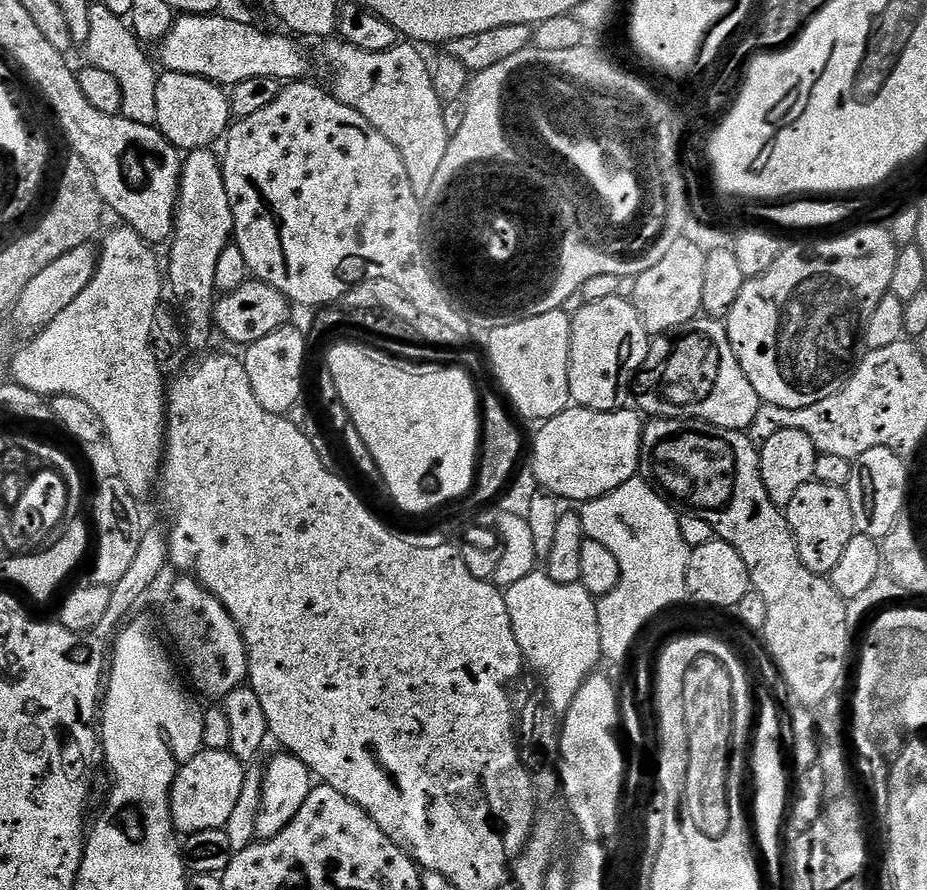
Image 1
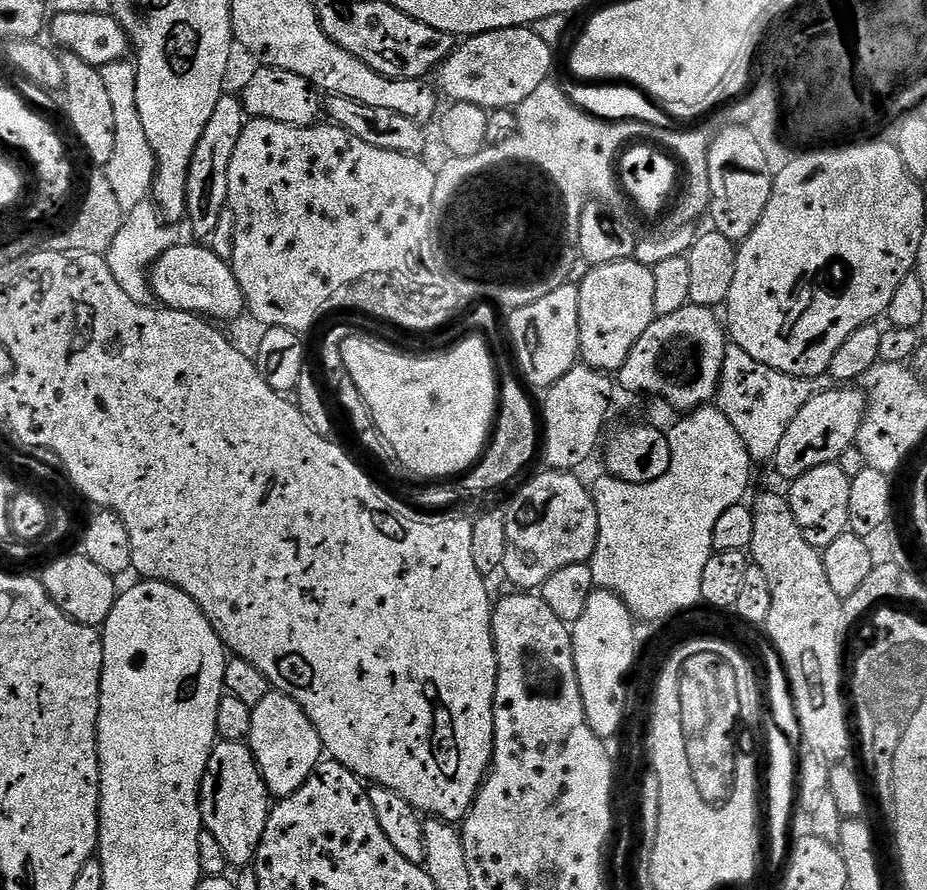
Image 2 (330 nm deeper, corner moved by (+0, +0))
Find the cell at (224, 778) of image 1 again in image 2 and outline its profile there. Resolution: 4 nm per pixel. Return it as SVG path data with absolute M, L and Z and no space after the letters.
M229 740L217 743L216 748L210 754L204 780L200 783L200 823L203 831L214 834L215 840L222 845L222 851L226 853L229 865L233 869L247 869L255 861L256 851L262 842L262 834L266 830L269 811L268 787L247 743L235 744Z

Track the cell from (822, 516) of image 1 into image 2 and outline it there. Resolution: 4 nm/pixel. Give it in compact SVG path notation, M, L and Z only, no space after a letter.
M839 463L806 470L806 474L787 485L786 499L794 514L794 522L798 522L798 530L802 530L802 538L806 538L810 546L818 550L826 549L834 538L849 531L851 485L852 477L840 469Z

